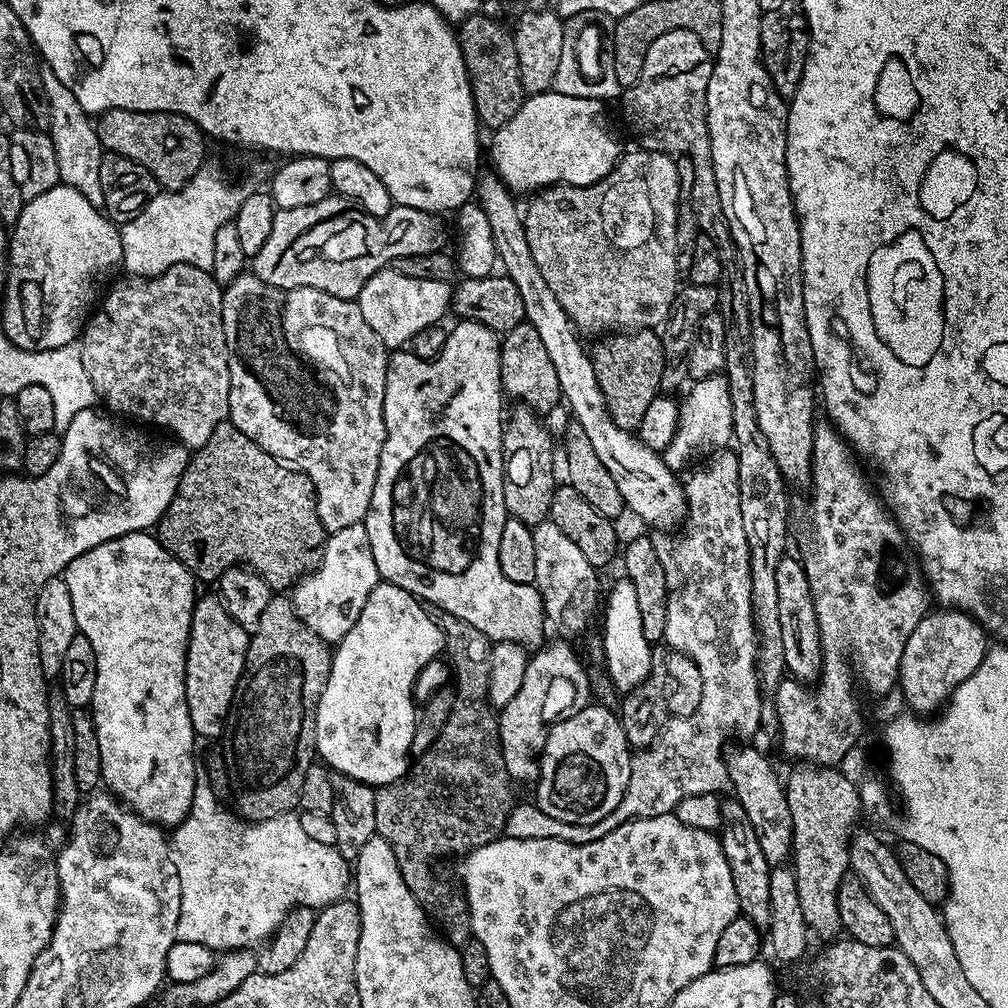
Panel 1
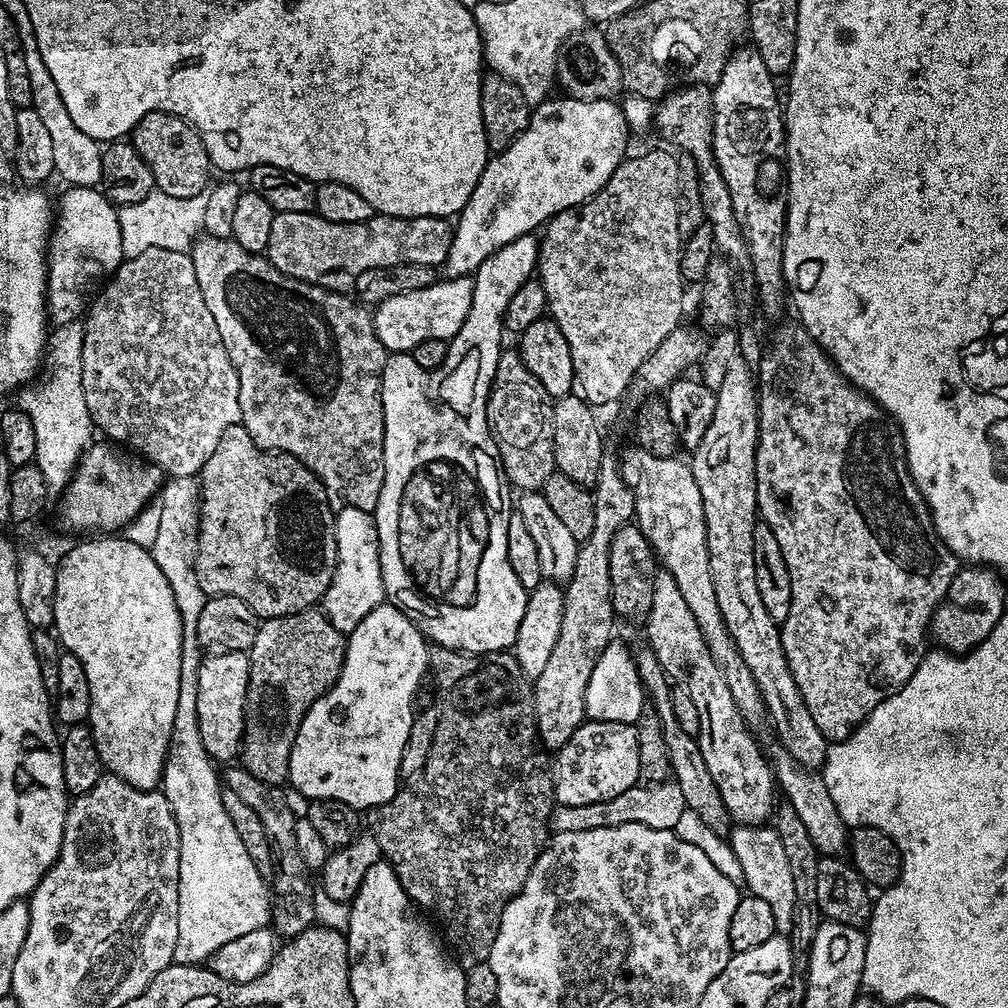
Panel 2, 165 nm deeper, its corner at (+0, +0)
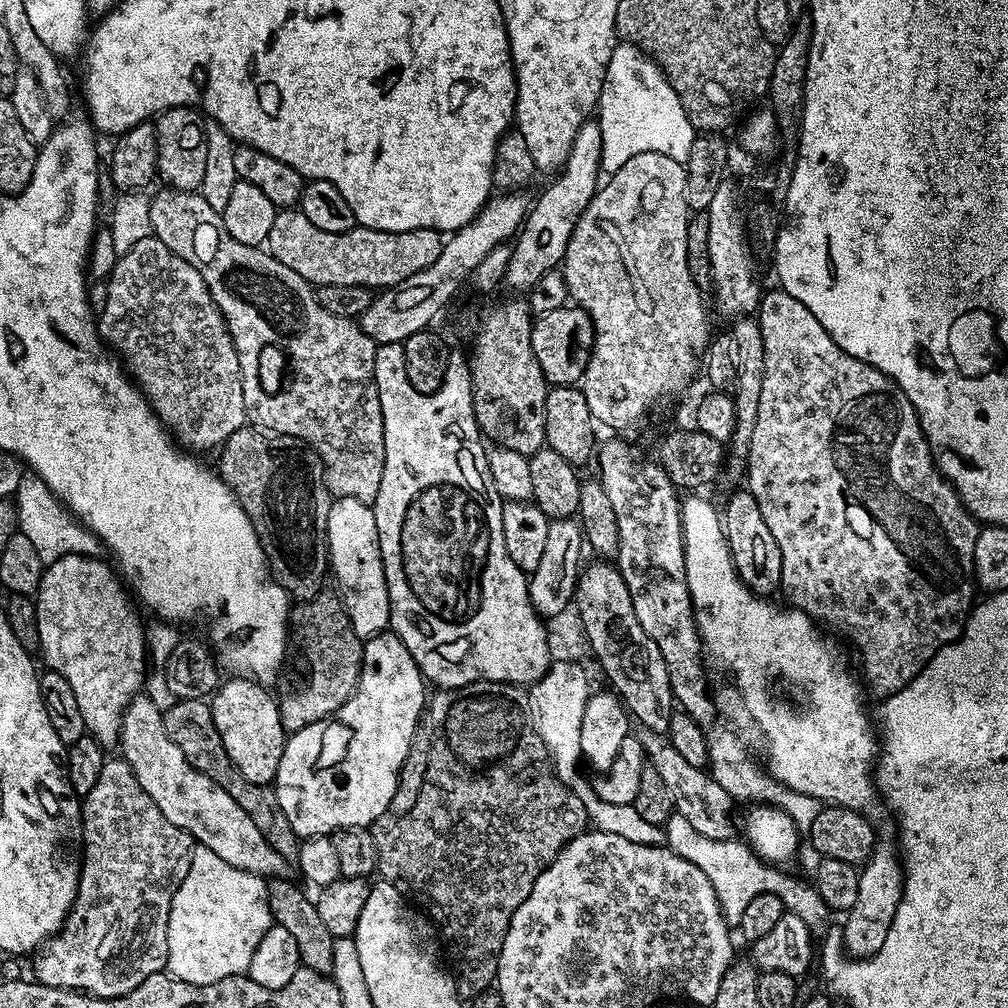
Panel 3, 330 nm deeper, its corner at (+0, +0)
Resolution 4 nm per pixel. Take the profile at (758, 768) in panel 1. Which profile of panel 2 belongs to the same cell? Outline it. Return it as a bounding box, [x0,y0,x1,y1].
[646,570,776,825]

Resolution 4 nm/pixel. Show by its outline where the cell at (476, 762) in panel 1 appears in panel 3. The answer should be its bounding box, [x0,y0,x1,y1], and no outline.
[370,680,590,998]

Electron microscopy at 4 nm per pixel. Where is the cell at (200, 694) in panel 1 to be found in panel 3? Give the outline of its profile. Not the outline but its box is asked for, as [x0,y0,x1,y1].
[210,678,286,785]

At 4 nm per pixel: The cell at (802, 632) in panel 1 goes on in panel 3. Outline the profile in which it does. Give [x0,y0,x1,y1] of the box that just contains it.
[722,490,782,597]

